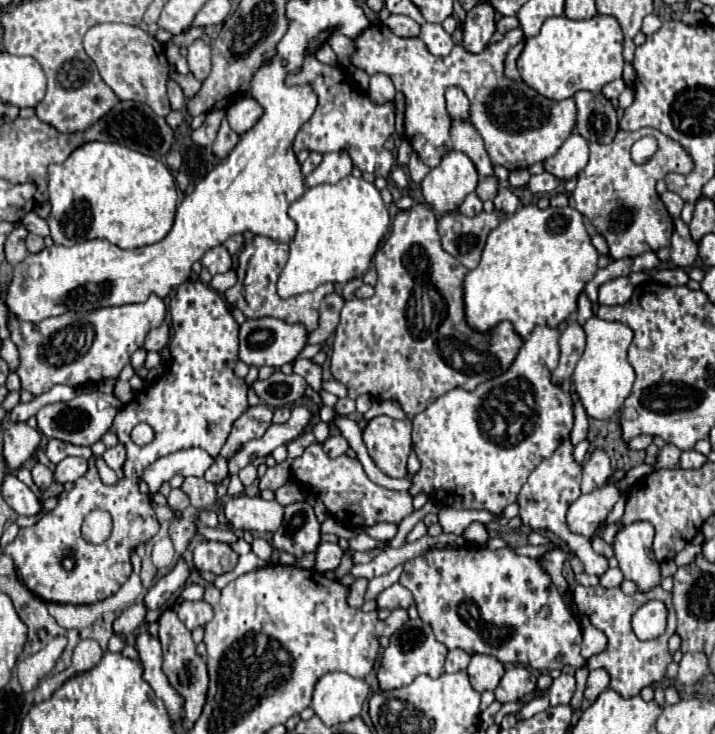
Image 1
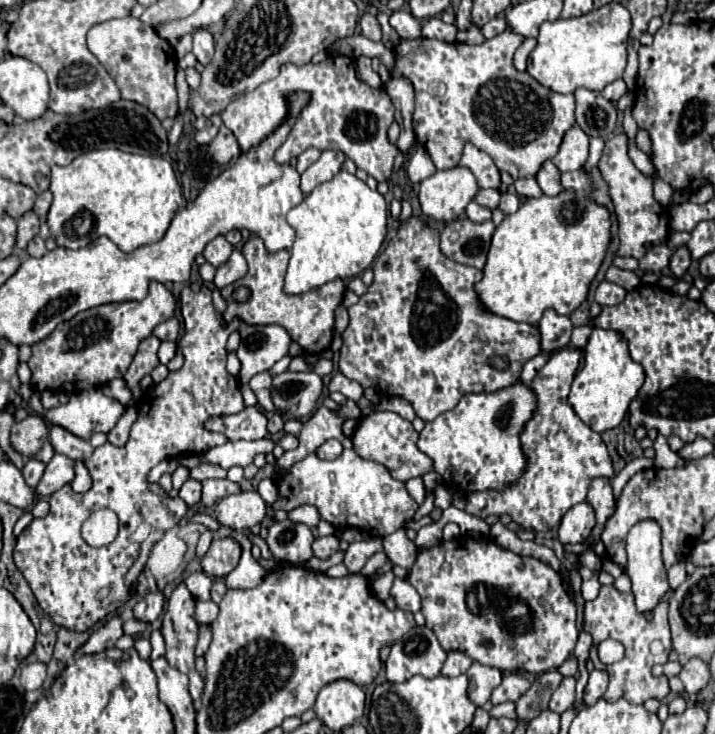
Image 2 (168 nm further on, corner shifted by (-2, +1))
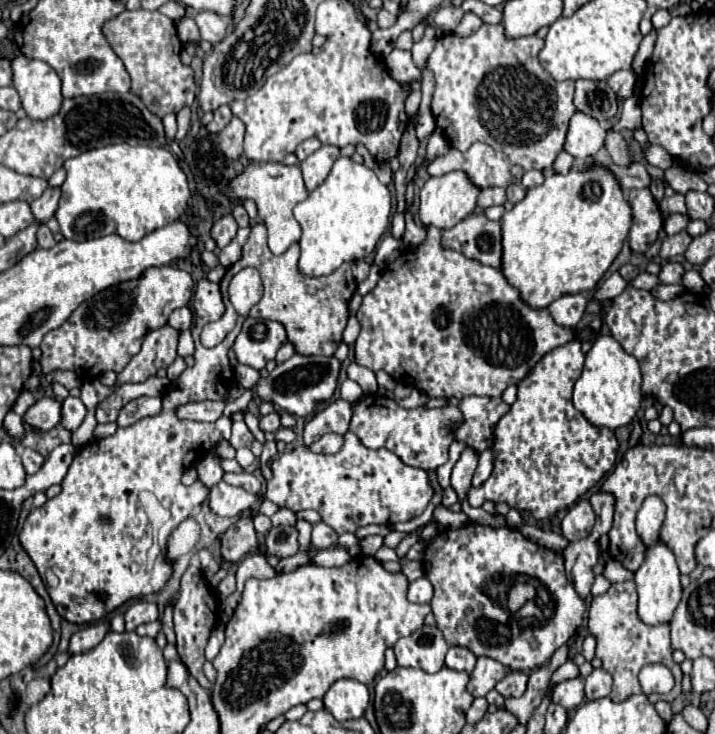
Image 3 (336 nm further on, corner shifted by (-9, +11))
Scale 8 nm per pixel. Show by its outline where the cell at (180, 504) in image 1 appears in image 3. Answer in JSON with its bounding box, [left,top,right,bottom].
[197,456,223,488]

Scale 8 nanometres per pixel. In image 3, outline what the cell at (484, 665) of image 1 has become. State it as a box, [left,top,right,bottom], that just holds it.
[467,656,507,696]

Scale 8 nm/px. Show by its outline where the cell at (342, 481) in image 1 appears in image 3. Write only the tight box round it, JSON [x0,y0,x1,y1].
[265,432,433,534]

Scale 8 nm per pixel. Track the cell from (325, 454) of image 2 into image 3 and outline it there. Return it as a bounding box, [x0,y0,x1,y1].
[309,434,343,454]

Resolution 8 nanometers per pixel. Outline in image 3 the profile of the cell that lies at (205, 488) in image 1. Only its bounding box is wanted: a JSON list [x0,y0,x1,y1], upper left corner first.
[223,472,261,494]

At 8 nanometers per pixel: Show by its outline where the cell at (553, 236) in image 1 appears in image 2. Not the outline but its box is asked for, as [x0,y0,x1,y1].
[476,190,610,324]

